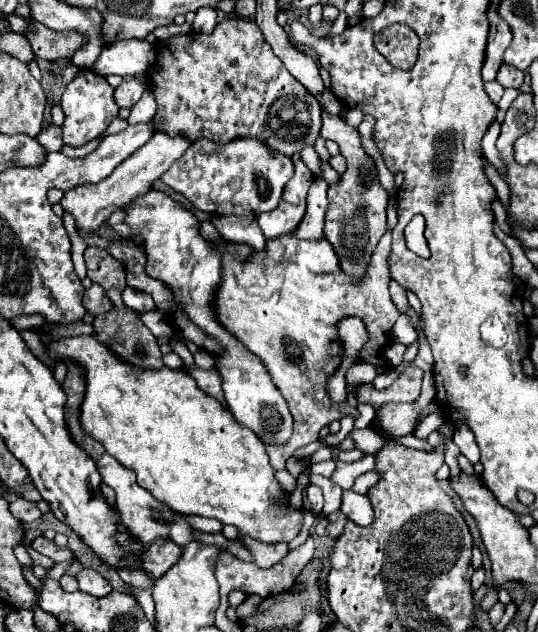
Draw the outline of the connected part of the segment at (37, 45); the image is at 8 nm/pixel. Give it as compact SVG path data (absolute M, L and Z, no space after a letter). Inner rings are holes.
M32 18L24 36L28 38L34 56L50 62L58 58L72 58L74 52L86 44L86 36L78 36L78 32L54 32Z

